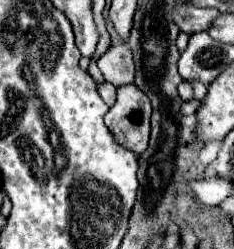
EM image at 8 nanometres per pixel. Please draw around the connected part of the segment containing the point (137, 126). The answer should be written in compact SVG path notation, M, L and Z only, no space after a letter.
M123 85L117 89L117 101L105 115L113 139L125 149L141 155L149 141L149 97L135 85Z

